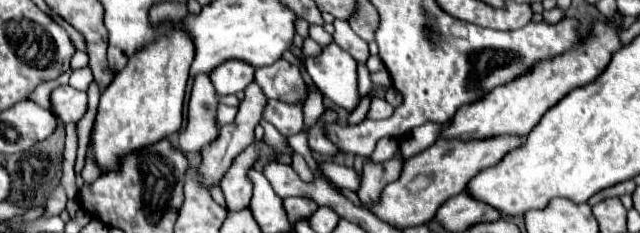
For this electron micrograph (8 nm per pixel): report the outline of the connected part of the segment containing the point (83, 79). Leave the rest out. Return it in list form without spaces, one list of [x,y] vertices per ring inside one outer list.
[[[78,69],[78,71],[74,71],[74,73],[70,75],[70,85],[72,85],[74,89],[86,91],[88,85],[90,85],[90,81],[92,81],[90,69]]]

